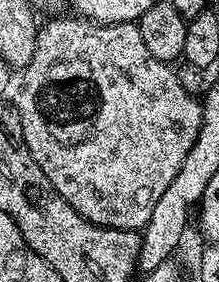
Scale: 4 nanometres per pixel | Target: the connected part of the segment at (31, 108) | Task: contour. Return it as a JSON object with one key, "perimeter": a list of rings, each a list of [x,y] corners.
{"perimeter":[[[78,16],[70,18],[54,18],[51,22],[43,21],[38,28],[36,52],[26,69],[21,71],[22,91],[18,94],[16,109],[19,120],[23,124],[24,140],[28,144],[28,152],[32,152],[32,160],[44,168],[44,176],[52,180],[52,188],[64,196],[68,204],[81,218],[86,218],[97,226],[107,226],[117,230],[141,231],[152,220],[152,208],[156,208],[156,200],[168,192],[168,184],[176,180],[176,172],[180,172],[180,164],[184,164],[184,156],[192,148],[202,123],[202,103],[197,97],[184,92],[173,65],[156,60],[152,52],[148,52],[144,39],[140,36],[140,28],[132,22],[112,22],[99,24],[83,20]]]}

